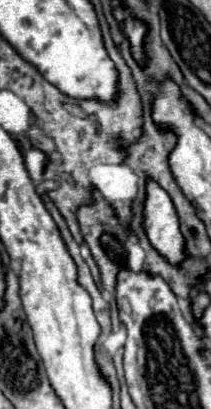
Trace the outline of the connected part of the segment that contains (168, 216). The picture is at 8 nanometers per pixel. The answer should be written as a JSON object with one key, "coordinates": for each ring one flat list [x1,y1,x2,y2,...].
{"coordinates":[[154,181,146,185,146,209,144,209,144,229,150,243,158,249,170,263,180,263,184,259,184,237,180,233,180,223,176,209,172,207,170,195]]}

